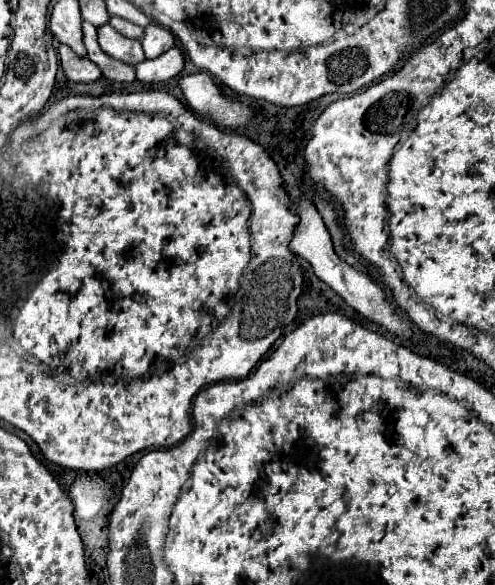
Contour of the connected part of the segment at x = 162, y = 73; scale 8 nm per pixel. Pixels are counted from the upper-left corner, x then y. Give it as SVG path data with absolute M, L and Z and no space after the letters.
M179 48L167 50L163 56L157 56L153 60L143 60L135 66L137 80L141 82L163 82L173 76L177 76L183 70L185 58Z

